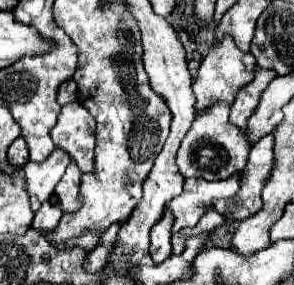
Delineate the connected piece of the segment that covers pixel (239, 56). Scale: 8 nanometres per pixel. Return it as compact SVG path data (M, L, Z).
M225 35L219 43L215 43L209 49L209 55L203 59L203 63L199 67L197 79L193 83L193 91L195 91L195 97L197 97L195 107L203 109L203 107L209 107L215 101L227 101L231 105L233 97L235 97L235 91L245 87L247 83L251 83L253 77L255 77L255 57L251 53L241 51L235 45L231 35L229 37Z

